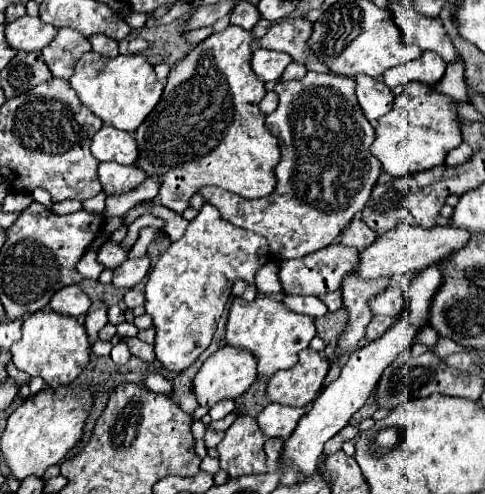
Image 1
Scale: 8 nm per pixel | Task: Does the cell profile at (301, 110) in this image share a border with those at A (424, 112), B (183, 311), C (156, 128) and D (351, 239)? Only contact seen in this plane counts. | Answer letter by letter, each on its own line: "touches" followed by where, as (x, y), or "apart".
A: touches (372, 153)
B: touches (242, 228)
C: touches (274, 171)
D: touches (349, 222)

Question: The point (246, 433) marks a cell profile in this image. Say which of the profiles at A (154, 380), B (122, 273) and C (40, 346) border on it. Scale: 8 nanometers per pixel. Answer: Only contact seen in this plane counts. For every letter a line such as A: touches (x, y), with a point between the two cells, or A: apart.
A: apart
B: apart
C: apart

